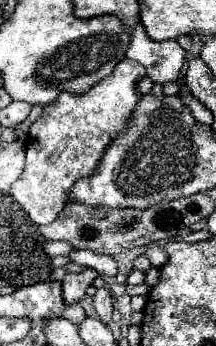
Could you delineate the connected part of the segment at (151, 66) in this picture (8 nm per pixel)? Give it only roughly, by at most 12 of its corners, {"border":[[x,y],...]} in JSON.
{"border":[[138,24],[126,58],[154,84],[176,82],[184,64],[178,42],[154,42]]}

